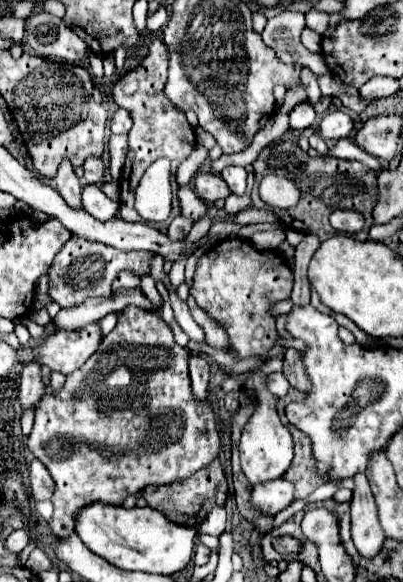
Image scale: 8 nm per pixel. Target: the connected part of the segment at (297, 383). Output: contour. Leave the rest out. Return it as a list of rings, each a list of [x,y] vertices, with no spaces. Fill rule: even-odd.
[[[287,349],[285,365],[283,365],[283,375],[287,377],[287,381],[295,389],[299,389],[299,391],[309,391],[311,389],[309,377],[305,375],[305,367],[303,367],[303,355],[297,349]]]

